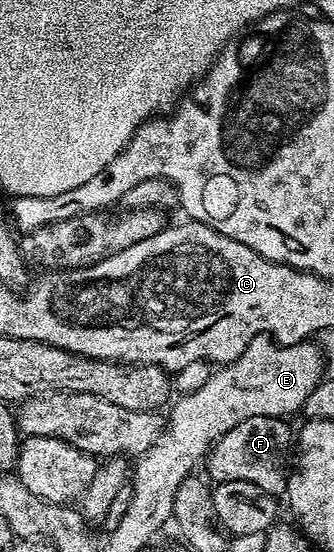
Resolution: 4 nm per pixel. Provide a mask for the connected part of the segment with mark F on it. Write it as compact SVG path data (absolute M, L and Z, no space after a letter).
M253 417L244 419L244 423L236 423L232 431L211 445L204 461L205 476L214 483L230 480L252 483L268 496L281 498L288 484L286 464L292 461L292 429L290 433L286 424L280 417Z

